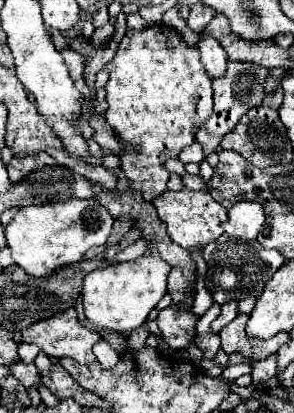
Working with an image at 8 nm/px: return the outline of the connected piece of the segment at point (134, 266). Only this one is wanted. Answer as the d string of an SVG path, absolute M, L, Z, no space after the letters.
M158 251L142 255L142 259L116 263L104 269L96 269L86 275L82 287L84 313L90 323L118 333L130 333L146 323L148 313L166 293L166 275L170 265L160 259Z

